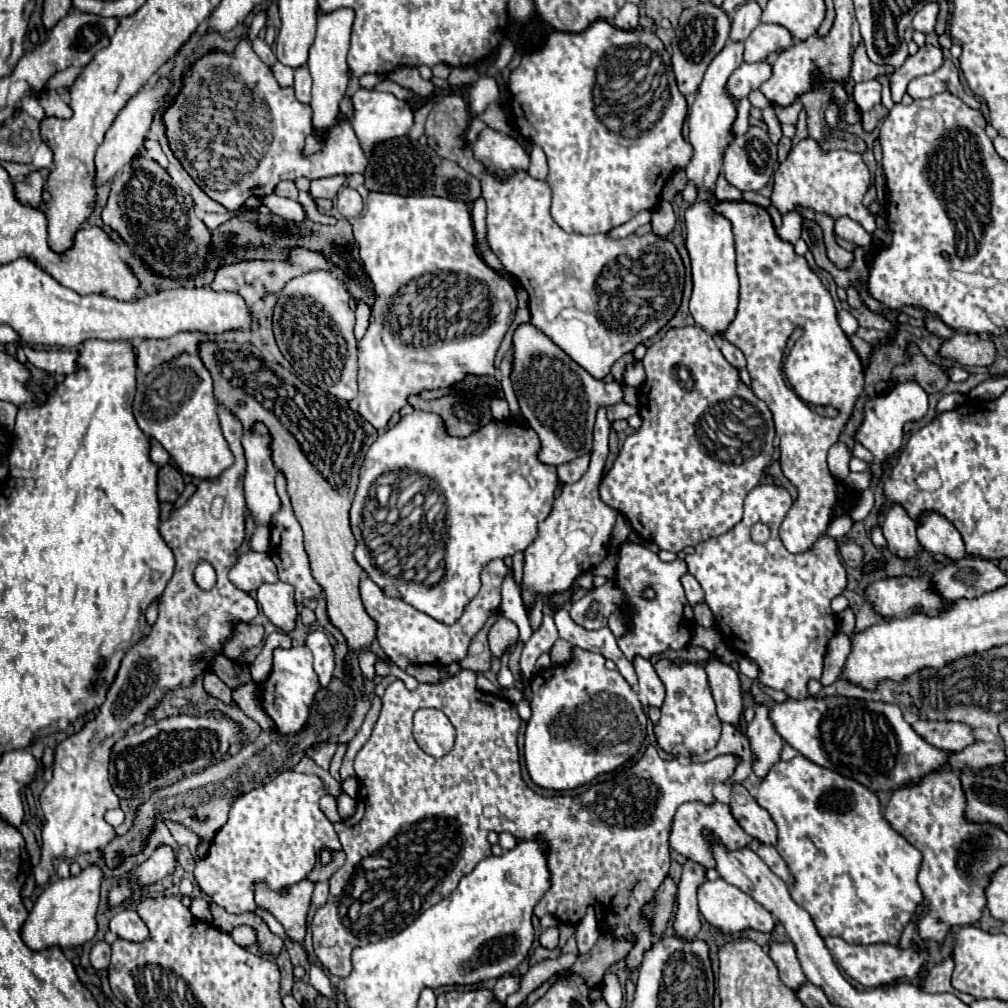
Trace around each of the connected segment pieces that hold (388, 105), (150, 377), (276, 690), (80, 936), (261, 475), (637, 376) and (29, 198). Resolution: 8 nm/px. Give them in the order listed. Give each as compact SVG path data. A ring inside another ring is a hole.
M359 88L353 96L353 118L351 118L351 128L355 130L359 144L365 152L367 158L371 158L371 152L375 150L377 144L405 136L409 132L409 128L413 126L413 110L405 100L395 98L389 92L377 92L377 90L365 90Z
M179 354L143 376L135 394L133 414L141 430L163 444L183 474L217 478L233 464L233 454L221 432L211 376L199 356Z
M307 646L289 648L289 650L277 648L273 654L273 672L271 672L269 680L261 684L259 698L261 698L265 712L273 718L277 728L283 734L293 734L305 724L305 720L309 716L309 706L319 688L321 686L319 686L315 670L313 670L313 656Z
M89 864L79 872L79 876L69 876L65 880L55 880L49 884L43 894L37 898L27 922L23 924L23 940L31 950L43 950L51 946L71 948L81 946L91 940L97 932L97 906L99 906L99 890L101 890L101 866Z
M253 424L251 430L243 434L243 448L247 456L247 474L245 474L245 504L251 512L251 518L257 526L269 526L275 512L281 508L281 500L275 492L275 466L271 460L271 434L265 424Z
M641 362L629 364L627 370L625 370L623 380L625 380L625 384L629 384L629 386L635 386L635 388L641 386L641 384L645 382L645 370L643 370L643 364L641 364Z
M35 170L29 174L25 182L15 182L15 194L23 204L39 208L43 204L43 184L45 184L45 174Z

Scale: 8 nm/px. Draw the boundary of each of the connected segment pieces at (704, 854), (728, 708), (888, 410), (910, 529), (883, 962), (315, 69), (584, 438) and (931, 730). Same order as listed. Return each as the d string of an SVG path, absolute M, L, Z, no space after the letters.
M687 802L687 804L681 804L675 812L675 816L673 816L673 822L671 822L669 844L675 852L687 856L693 862L699 862L705 868L715 868L715 860L709 852L707 840L703 840L703 836L701 836L703 828L709 828L727 850L739 850L739 848L745 848L751 842L751 836L745 834L745 830L735 822L735 818L731 816L731 810L729 810L727 804L721 804L721 802L713 802L713 804Z
M717 658L709 660L705 666L705 672L709 676L709 686L717 704L717 716L721 722L735 724L735 728L741 730L741 712L743 712L743 698L741 698L741 686L737 672L719 662Z
M915 382L897 384L885 396L877 396L877 398L867 402L865 420L863 420L855 438L873 454L873 462L870 465L874 477L873 487L880 483L884 475L883 464L901 448L901 430L903 430L903 426L907 422L921 420L927 414L927 410L929 410L927 392L923 392L923 388L919 388L919 384L915 384Z
M893 504L883 520L883 534L887 538L887 546L901 558L909 558L919 552L921 544L915 536L915 520L907 516L901 504Z
M825 938L825 946L831 952L833 960L861 986L865 988L875 988L889 984L901 976L905 978L915 978L919 976L919 970L927 964L927 952L917 950L915 946L907 950L899 950L897 946L891 944L871 944L871 946L857 946L857 944L847 944L843 938Z
M339 8L331 14L317 14L317 36L309 50L309 62L307 68L313 78L313 132L323 132L319 138L325 142L329 136L329 130L335 126L335 120L339 116L339 102L345 96L347 80L349 80L349 66L347 66L347 52L349 52L349 34L353 24L353 10Z
M523 324L513 336L513 388L521 406L521 414L541 440L539 460L559 466L581 454L587 454L593 444L593 424L599 407L623 402L621 384L595 380L579 364L575 364L553 340L547 340L531 324Z
M917 720L911 724L911 728L923 740L927 740L931 746L943 748L943 750L963 750L965 746L975 742L971 728L967 724L961 724L961 722Z

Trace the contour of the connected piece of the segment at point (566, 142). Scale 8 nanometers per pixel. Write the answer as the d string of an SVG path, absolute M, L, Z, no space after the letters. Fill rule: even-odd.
M597 20L583 32L575 32L575 34L553 32L541 50L523 56L521 64L513 70L513 74L509 78L509 90L511 90L511 108L513 108L515 124L519 126L521 134L527 136L533 144L541 146L547 156L547 164L549 164L547 184L551 186L551 192L553 192L551 216L565 232L573 230L577 234L597 234L597 232L603 232L603 222L605 224L607 222L629 222L637 212L651 210L659 202L661 190L663 190L665 182L671 178L671 174L679 168L685 168L691 160L693 148L689 142L683 140L683 134L681 134L683 122L687 118L687 102L685 102L685 96L677 90L669 52L663 48L661 40L649 30L621 30L621 28L611 26L605 20ZM611 64L613 64L613 68L619 66L619 74L609 76Z

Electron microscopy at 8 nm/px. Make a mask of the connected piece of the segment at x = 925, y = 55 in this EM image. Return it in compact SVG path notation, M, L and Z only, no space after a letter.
M925 44L923 48L919 48L919 52L915 56L909 56L905 60L905 64L893 76L889 76L893 102L895 104L901 102L909 80L913 80L915 76L921 76L921 74L933 74L941 64L943 64L943 52L939 46Z

